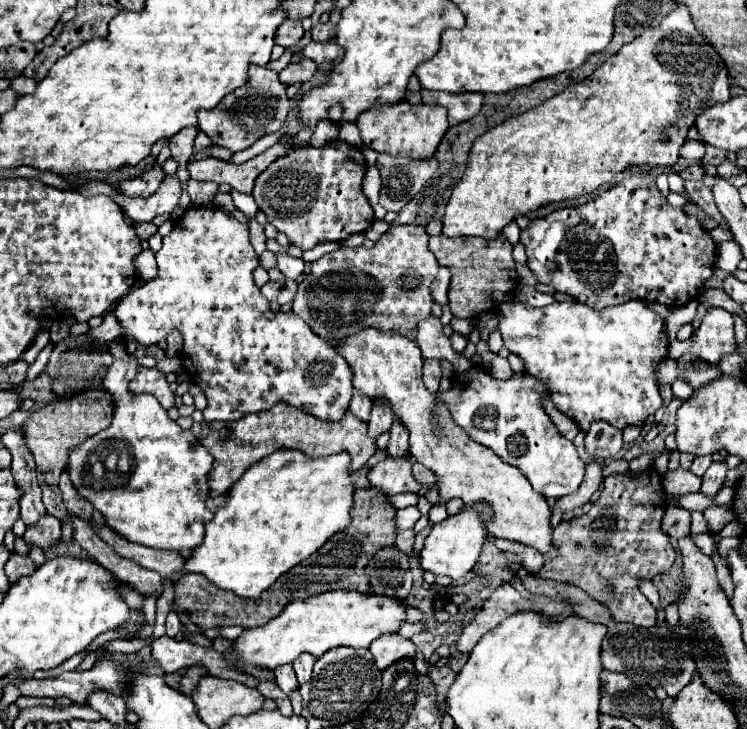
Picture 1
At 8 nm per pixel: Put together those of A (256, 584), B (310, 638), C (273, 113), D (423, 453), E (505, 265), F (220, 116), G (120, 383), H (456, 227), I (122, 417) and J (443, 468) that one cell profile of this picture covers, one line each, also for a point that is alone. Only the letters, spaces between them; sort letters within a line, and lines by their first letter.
A
B
C F
D J
E
G I
H

